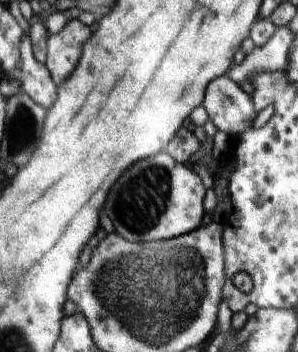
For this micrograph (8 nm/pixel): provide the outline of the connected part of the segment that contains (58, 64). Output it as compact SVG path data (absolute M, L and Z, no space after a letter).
M71 20L61 32L47 38L47 60L43 66L47 68L55 86L61 86L71 76L81 54L81 44L89 36L91 32L87 26L83 26L79 20Z

